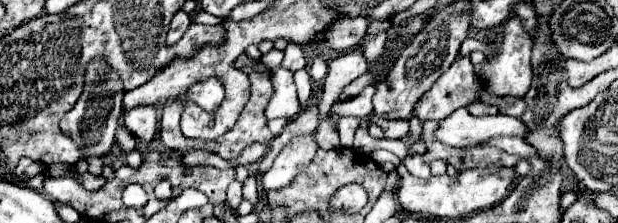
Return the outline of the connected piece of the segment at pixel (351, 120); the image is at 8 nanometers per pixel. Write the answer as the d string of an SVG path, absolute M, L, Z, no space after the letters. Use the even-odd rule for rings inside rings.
M349 116L349 118L340 118L338 120L336 129L340 137L339 140L341 147L353 147L355 130L357 130L359 122L363 122L363 120L369 120L369 116L365 116L365 118L355 118L355 116Z

